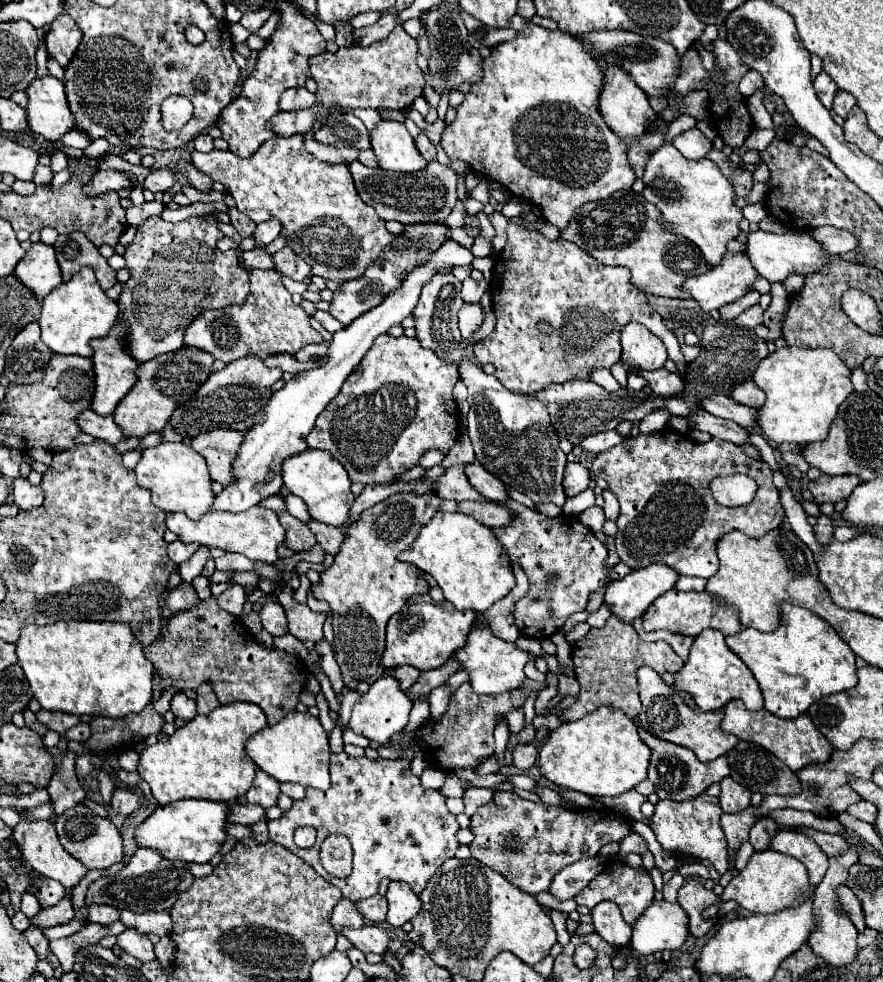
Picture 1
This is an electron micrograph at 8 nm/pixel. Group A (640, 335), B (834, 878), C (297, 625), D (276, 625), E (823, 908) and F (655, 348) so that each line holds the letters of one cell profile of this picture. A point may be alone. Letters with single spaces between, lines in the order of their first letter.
A F
B E
C
D

